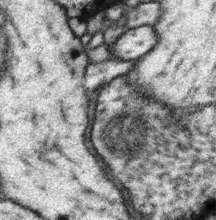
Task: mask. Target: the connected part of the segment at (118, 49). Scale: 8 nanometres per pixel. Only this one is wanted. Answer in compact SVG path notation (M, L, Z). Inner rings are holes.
M152 25L138 26L123 30L109 45L108 52L121 60L136 60L153 50L158 44L158 34Z

